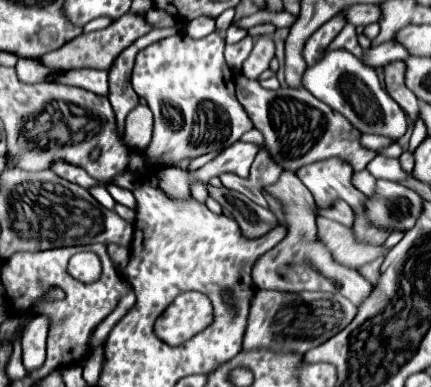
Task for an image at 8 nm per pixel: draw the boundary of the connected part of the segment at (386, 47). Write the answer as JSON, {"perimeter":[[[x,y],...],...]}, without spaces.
{"perimeter":[[[388,40],[388,42],[384,42],[384,44],[376,46],[376,48],[366,50],[362,60],[364,60],[364,64],[376,68],[376,66],[386,66],[386,64],[390,64],[394,60],[406,60],[408,56],[410,56],[410,52],[408,52],[408,48],[404,44],[400,44],[398,40]]]}

